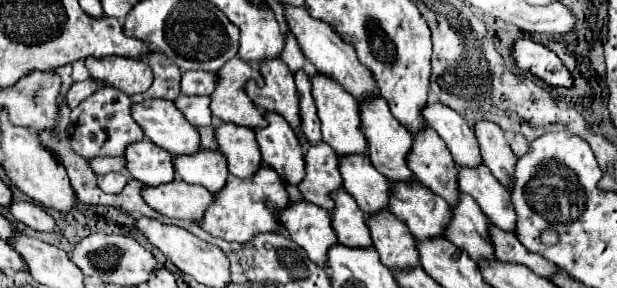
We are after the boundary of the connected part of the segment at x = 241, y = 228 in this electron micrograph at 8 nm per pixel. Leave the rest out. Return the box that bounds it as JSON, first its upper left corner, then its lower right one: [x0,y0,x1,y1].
[195,168,289,244]

